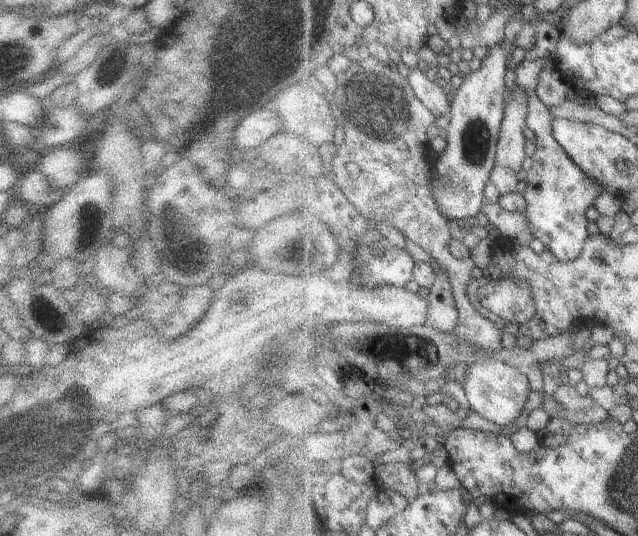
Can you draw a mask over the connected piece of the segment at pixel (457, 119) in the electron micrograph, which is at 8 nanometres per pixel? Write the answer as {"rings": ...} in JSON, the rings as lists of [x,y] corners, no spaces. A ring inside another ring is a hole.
{"rings":[[[505,42],[496,44],[490,49],[489,54],[482,60],[482,65],[464,77],[463,84],[453,96],[451,111],[451,124],[448,131],[448,146],[444,153],[439,156],[436,165],[437,177],[433,180],[433,190],[435,198],[438,200],[442,212],[449,218],[456,219],[458,222],[470,221],[478,215],[484,208],[486,198],[484,187],[491,181],[491,175],[497,166],[497,151],[499,148],[503,123],[507,116],[508,101],[506,93],[511,92],[513,84],[514,67],[520,60],[521,52]]]}

